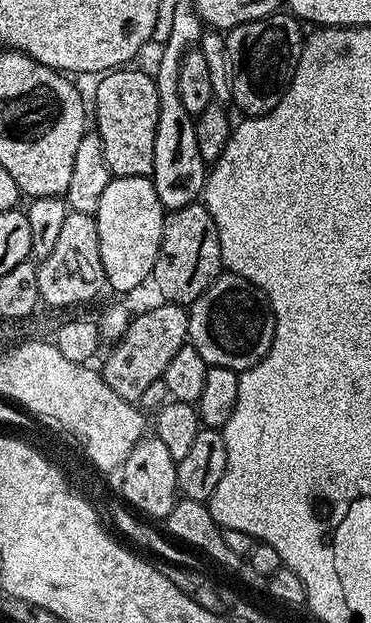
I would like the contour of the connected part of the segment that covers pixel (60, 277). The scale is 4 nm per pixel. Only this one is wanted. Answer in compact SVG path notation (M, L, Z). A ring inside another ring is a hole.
M72 211L66 212L63 219L63 228L59 231L59 240L56 241L51 255L40 258L37 265L39 275L39 295L47 306L54 305L57 309L69 309L72 305L85 305L97 292L106 288L105 272L103 271L103 259L99 255L99 231L97 230L97 218L94 214L81 214Z

